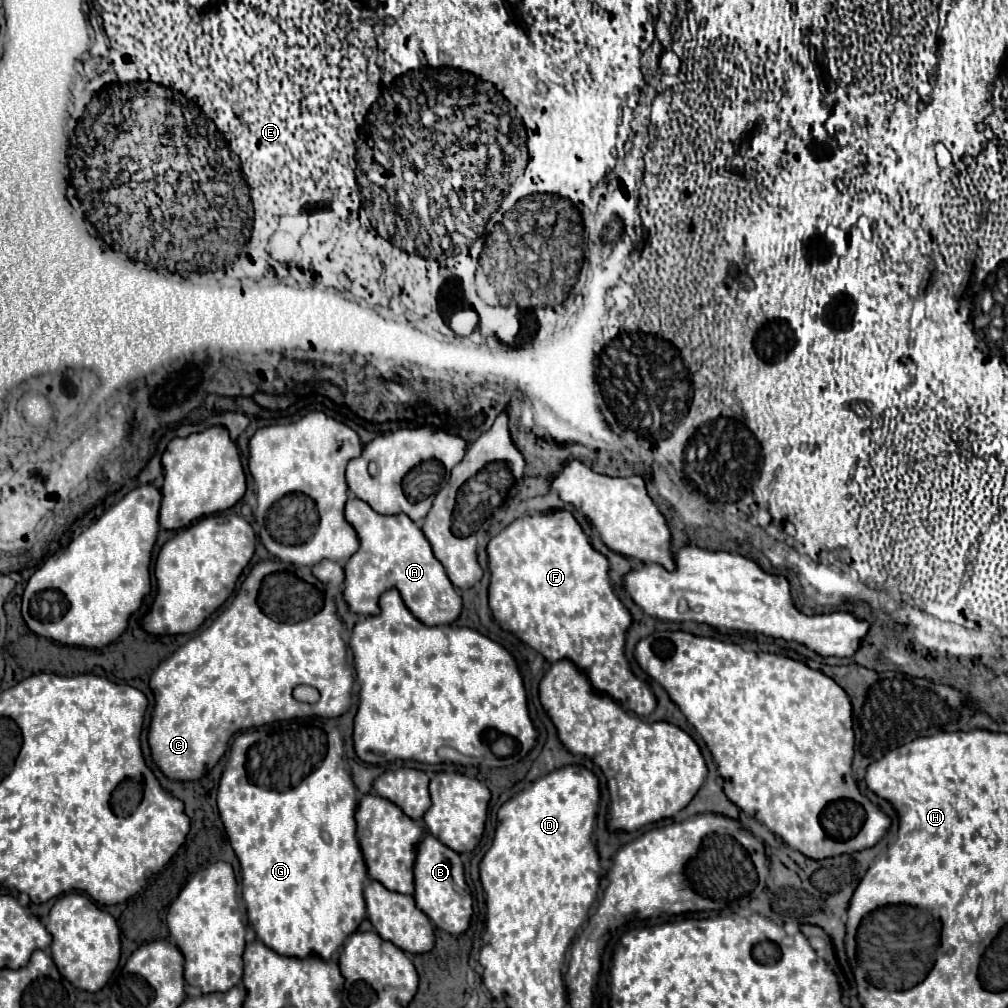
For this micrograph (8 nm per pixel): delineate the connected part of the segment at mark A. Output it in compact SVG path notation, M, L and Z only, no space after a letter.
M349 498L345 504L345 520L355 528L359 538L359 550L343 566L343 600L353 614L375 616L379 612L379 596L397 588L407 608L425 626L443 626L459 616L461 596L447 578L441 562L433 556L423 532L409 520L409 516L381 516L367 502Z

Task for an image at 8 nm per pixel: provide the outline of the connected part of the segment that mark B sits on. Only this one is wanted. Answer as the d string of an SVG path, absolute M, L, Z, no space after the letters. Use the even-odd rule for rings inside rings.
M425 836L421 842L415 846L415 866L413 866L413 876L415 876L415 904L431 918L431 922L449 934L461 934L469 928L471 920L471 894L465 884L463 876L463 864L459 860L459 854L441 844L435 836Z

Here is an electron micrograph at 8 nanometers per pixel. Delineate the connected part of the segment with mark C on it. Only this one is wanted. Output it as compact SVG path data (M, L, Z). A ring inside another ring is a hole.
M271 560L253 566L249 576L243 580L239 594L213 620L213 624L201 630L197 636L193 636L179 650L175 650L151 674L149 688L153 690L155 696L155 708L147 740L155 766L169 780L193 782L211 772L211 768L225 754L229 738L241 730L259 728L287 718L301 718L301 716L337 718L339 714L343 714L343 710L349 706L353 668L347 664L345 642L341 640L341 628L343 624L335 614L333 598L315 588L311 582L303 580L297 574L295 566ZM299 684L317 688L321 694L319 702L317 704L295 702L291 690Z

